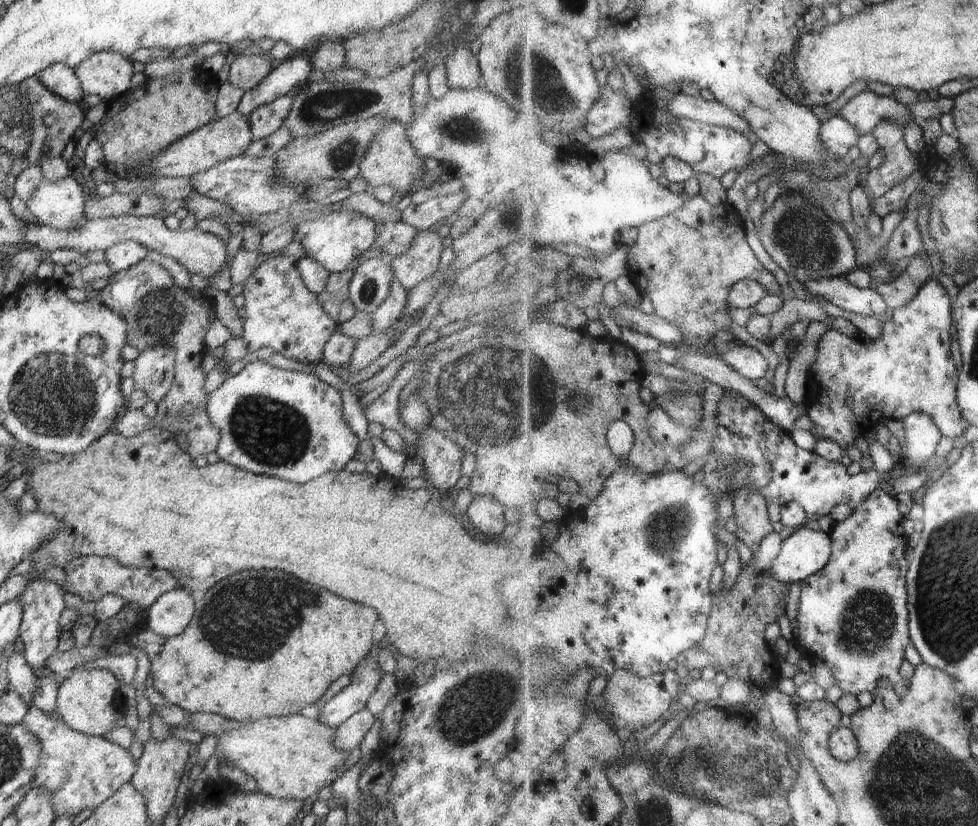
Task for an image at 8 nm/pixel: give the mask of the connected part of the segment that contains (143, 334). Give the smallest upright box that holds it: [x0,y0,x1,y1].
[99,259,220,460]

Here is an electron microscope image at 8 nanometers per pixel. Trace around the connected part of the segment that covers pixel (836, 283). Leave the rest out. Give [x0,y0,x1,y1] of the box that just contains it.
[804,277,888,320]

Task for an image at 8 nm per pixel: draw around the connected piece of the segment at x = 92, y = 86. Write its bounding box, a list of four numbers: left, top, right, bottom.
[75,51,134,102]

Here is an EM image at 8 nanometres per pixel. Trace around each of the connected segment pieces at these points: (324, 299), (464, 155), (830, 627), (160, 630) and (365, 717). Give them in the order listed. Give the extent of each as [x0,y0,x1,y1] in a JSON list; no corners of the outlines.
[[317,269,358,324],[405,88,687,258],[796,488,913,697],[147,587,195,636],[334,708,374,754]]

